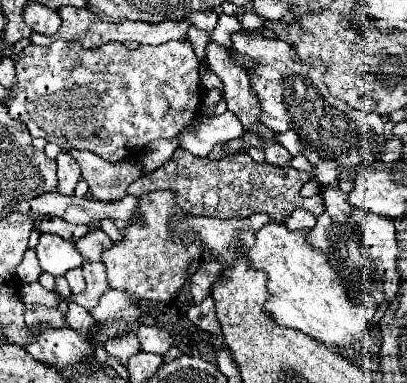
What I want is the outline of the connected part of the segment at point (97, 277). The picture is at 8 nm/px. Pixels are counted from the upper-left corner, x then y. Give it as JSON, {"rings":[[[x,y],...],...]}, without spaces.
{"rings":[[[96,261],[96,263],[84,263],[82,265],[84,269],[84,279],[86,279],[86,291],[80,293],[80,295],[72,295],[70,299],[66,301],[74,301],[74,303],[80,303],[82,307],[86,307],[88,311],[92,307],[96,307],[96,301],[100,299],[100,295],[104,291],[108,291],[108,281],[106,281],[106,267],[104,263]]]}

